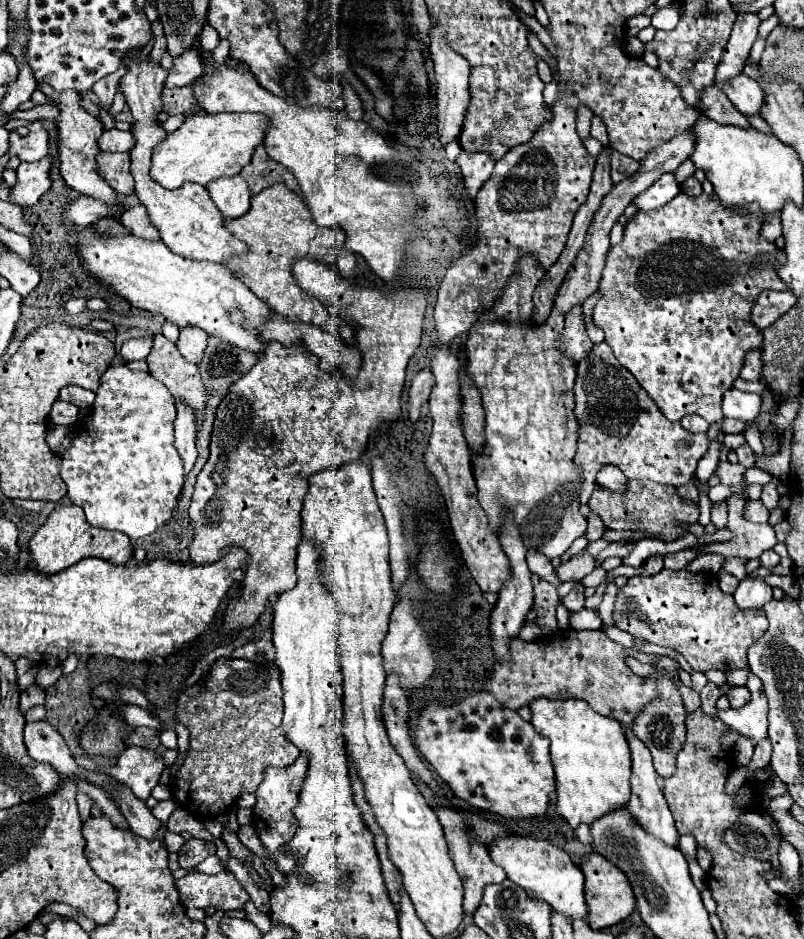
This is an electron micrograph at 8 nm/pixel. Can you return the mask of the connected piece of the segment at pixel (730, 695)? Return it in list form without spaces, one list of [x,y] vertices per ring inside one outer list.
[[[742,686],[742,688],[730,688],[726,692],[726,698],[730,700],[732,708],[740,708],[740,706],[744,706],[750,700],[750,692],[748,692],[746,686]]]

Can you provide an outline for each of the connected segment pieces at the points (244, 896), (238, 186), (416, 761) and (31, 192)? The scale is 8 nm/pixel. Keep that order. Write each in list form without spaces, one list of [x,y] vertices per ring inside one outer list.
[[[190,872],[188,876],[176,880],[176,890],[180,894],[180,902],[186,908],[208,908],[214,906],[216,910],[242,910],[246,906],[246,902],[250,900],[246,888],[236,880],[236,876],[232,872],[218,872],[214,876],[210,874],[202,874],[202,872]]]
[[[242,176],[214,180],[212,184],[206,186],[206,190],[210,192],[210,198],[214,200],[214,204],[218,206],[226,220],[240,218],[250,210],[248,184],[244,182]]]
[[[388,672],[388,676],[386,676],[382,718],[384,718],[386,732],[388,732],[388,738],[390,738],[392,746],[404,758],[406,766],[412,772],[416,772],[426,784],[432,784],[432,788],[440,796],[444,796],[442,790],[438,788],[436,780],[432,778],[432,772],[420,760],[420,756],[418,756],[418,752],[416,752],[416,748],[410,740],[410,734],[408,734],[408,698],[406,698],[404,688],[400,688],[400,682],[396,680],[396,676],[392,676],[392,672]]]
[[[46,156],[38,162],[30,164],[20,164],[16,174],[18,182],[12,188],[12,202],[24,206],[32,206],[40,200],[40,196],[50,188],[50,168],[52,168],[52,158]]]

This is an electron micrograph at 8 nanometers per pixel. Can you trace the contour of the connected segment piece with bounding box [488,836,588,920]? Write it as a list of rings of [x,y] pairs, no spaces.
[[[508,836],[494,840],[488,846],[492,860],[506,870],[508,880],[528,892],[530,898],[546,902],[552,910],[568,916],[570,920],[586,920],[588,904],[584,898],[584,876],[582,870],[570,860],[570,856],[558,846],[524,836]]]

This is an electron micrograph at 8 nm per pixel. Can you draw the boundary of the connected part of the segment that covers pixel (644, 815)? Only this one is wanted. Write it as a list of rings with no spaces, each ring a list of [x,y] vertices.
[[[628,732],[626,738],[628,738],[630,750],[632,750],[632,778],[630,778],[630,782],[632,782],[632,796],[630,796],[630,802],[628,802],[628,812],[636,818],[636,822],[650,836],[664,840],[664,844],[668,844],[668,846],[676,846],[676,842],[678,842],[680,836],[676,832],[674,818],[672,818],[672,812],[670,812],[670,808],[666,804],[666,798],[664,798],[662,790],[656,784],[656,770],[652,766],[650,750],[632,732]]]

